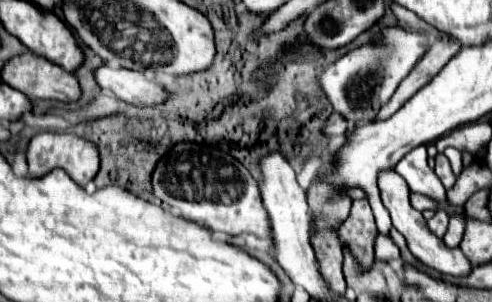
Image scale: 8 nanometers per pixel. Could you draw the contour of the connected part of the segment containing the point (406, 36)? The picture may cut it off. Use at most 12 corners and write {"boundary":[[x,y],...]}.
{"boundary":[[386,28],[318,82],[334,112],[362,124],[428,50],[426,34]]}

